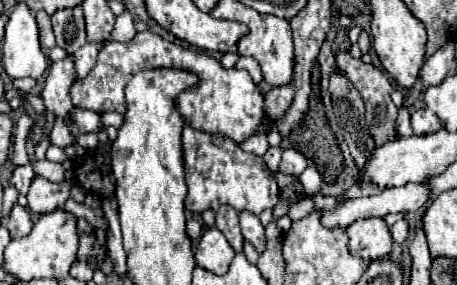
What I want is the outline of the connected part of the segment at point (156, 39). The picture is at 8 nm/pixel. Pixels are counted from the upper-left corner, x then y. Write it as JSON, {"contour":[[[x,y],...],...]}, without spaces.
{"contour":[[[147,29],[137,33],[127,43],[103,41],[95,67],[89,71],[85,79],[75,79],[71,85],[73,105],[97,113],[107,113],[107,111],[125,113],[125,85],[129,83],[129,79],[141,69],[157,69],[157,67],[173,67],[197,75],[199,83],[195,87],[181,91],[175,97],[175,107],[189,127],[205,133],[231,137],[233,141],[241,143],[253,133],[257,133],[257,127],[265,121],[263,95],[253,83],[253,79],[249,79],[249,73],[245,69],[235,69],[235,67],[225,69],[217,59],[175,45],[173,41],[167,41],[161,35]]]}

